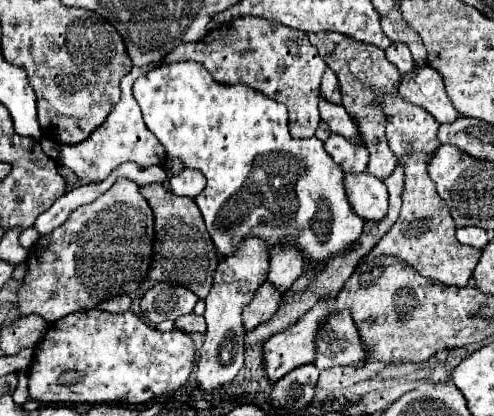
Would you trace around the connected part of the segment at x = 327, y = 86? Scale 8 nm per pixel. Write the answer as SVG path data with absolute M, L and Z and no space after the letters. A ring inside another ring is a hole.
M326 68L324 74L322 74L322 94L324 94L324 98L326 98L328 102L340 104L340 86L338 86L338 78L336 78L336 74L334 74L330 68Z

